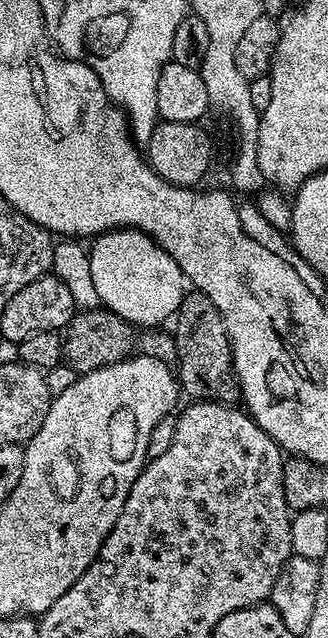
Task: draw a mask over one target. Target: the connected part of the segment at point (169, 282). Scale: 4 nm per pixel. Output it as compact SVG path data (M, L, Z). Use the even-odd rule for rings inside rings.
M119 229L105 231L89 244L92 282L96 284L99 304L105 310L127 319L135 328L158 327L165 319L177 316L188 283L180 265L142 231Z

